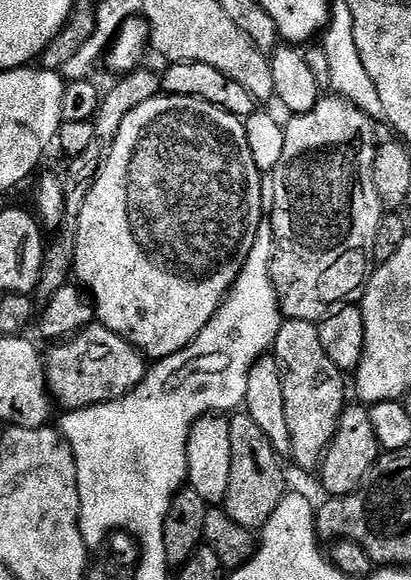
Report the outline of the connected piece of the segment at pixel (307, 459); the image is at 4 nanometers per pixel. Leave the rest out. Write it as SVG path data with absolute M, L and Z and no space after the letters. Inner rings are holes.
M284 320L278 330L274 355L284 373L286 426L290 426L292 450L290 459L300 468L319 469L324 451L336 433L340 415L344 413L345 373L322 350L319 327L311 320Z

